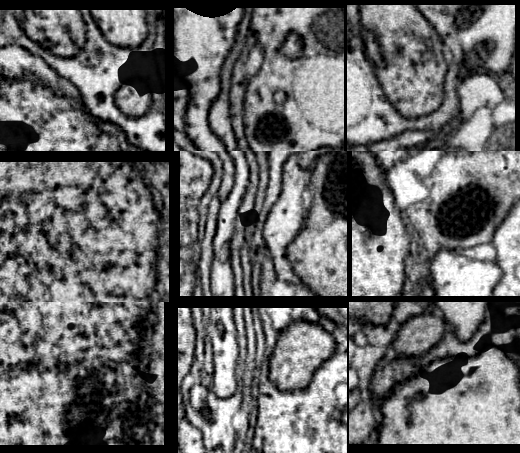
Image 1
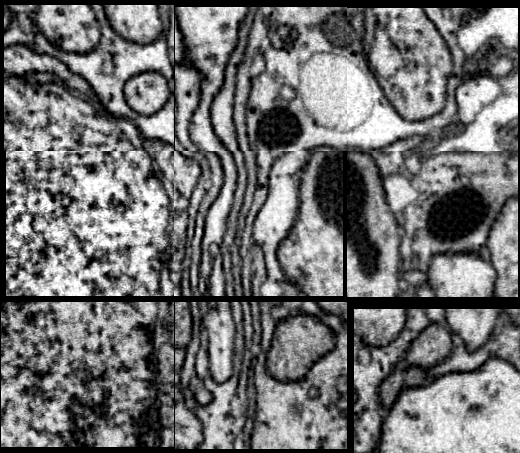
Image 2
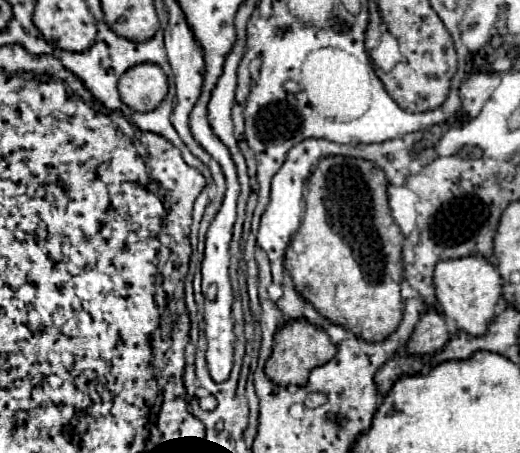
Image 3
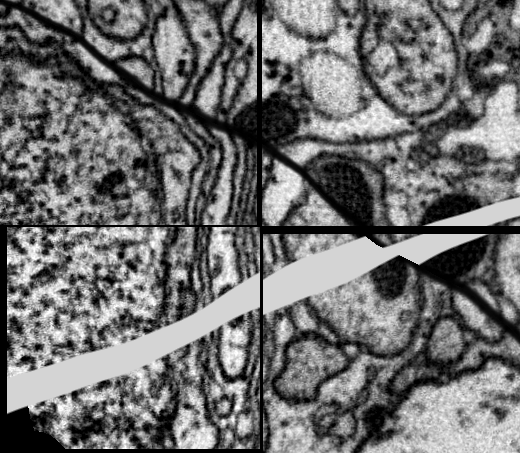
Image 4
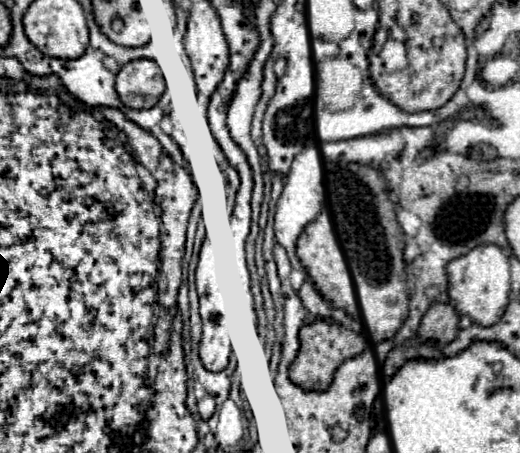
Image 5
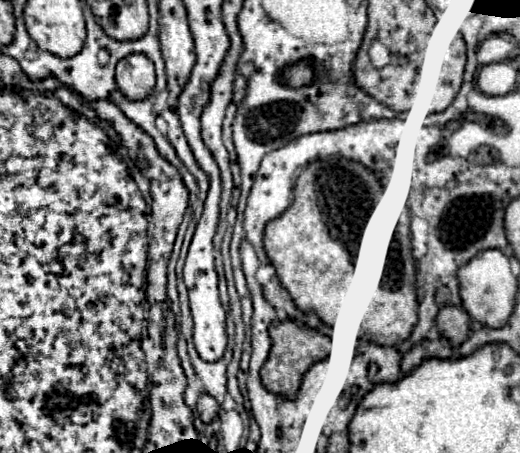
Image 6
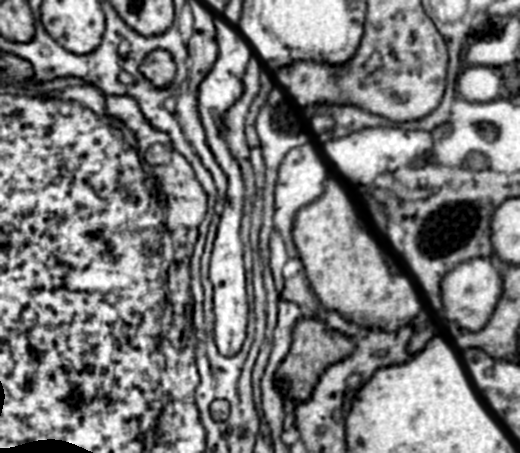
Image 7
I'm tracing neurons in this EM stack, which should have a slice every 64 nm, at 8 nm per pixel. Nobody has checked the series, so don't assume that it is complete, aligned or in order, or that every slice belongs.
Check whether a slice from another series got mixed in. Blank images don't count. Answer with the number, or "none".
none

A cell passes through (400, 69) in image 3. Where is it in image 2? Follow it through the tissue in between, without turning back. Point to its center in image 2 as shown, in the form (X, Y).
(418, 91)

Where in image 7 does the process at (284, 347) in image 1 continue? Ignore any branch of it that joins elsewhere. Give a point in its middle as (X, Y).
(314, 348)

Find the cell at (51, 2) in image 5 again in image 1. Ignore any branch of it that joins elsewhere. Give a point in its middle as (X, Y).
(56, 24)

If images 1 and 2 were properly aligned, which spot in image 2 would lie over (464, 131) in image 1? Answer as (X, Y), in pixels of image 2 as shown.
(467, 134)

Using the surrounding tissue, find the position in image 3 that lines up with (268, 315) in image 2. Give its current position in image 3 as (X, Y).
(267, 320)

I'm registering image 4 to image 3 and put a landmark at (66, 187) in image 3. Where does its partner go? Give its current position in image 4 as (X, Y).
(63, 170)

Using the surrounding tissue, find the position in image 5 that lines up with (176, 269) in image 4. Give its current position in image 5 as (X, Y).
(166, 291)

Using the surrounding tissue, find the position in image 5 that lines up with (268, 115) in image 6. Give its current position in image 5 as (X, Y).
(300, 115)

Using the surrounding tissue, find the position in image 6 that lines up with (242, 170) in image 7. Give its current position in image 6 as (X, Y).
(220, 177)

